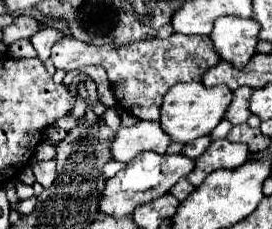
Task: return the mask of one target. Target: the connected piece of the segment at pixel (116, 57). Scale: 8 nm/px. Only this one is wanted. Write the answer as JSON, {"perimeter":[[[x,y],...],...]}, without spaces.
{"perimeter":[[[170,35],[168,39],[146,39],[126,47],[114,45],[90,45],[74,37],[64,37],[52,47],[52,63],[56,69],[76,69],[84,65],[102,65],[108,73],[108,81],[114,87],[114,95],[132,115],[146,121],[160,121],[160,105],[166,91],[178,81],[202,81],[202,75],[214,67],[220,57],[214,51],[212,39],[206,35]]]}

